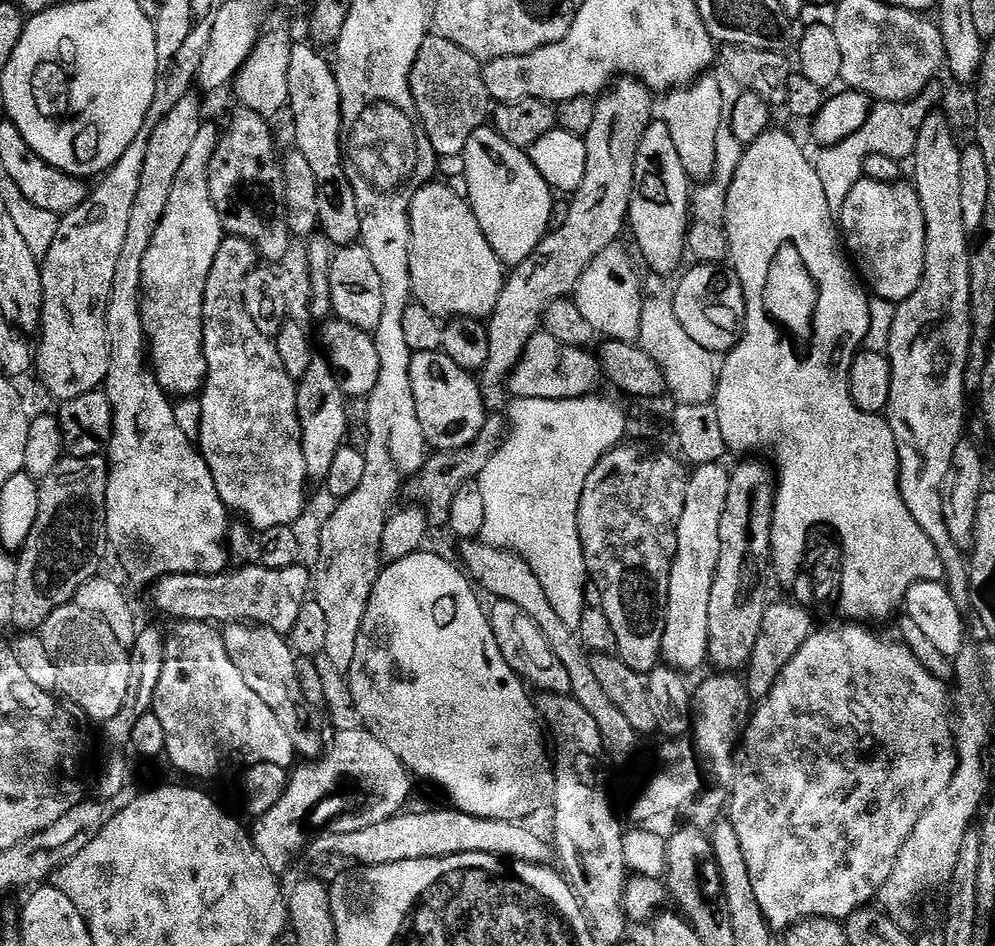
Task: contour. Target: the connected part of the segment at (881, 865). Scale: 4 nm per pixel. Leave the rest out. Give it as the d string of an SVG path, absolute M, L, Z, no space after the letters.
M843 622L844 624L836 624L833 628L824 628L813 631L811 636L806 638L806 642L790 658L790 662L786 662L786 666L782 670L782 674L778 674L778 678L774 682L774 686L769 690L768 695L759 701L760 704L751 709L750 715L746 720L746 727L742 732L742 749L744 748L744 765L740 768L740 777L733 782L730 787L730 819L734 830L738 832L738 842L742 844L742 855L746 858L746 870L750 872L750 882L754 882L754 898L758 902L758 906L765 919L768 920L769 928L773 930L787 930L793 924L797 924L800 920L807 920L809 916L817 916L818 918L826 918L827 920L847 920L850 914L854 914L862 907L871 905L877 899L879 890L882 886L886 886L886 878L890 878L890 870L894 870L894 862L898 862L898 854L902 850L902 846L906 842L906 838L910 838L910 830L914 830L914 826L918 826L918 818L922 818L922 814L926 814L926 810L930 810L930 802L934 802L934 798L938 798L938 794L942 790L946 790L946 786L952 781L952 775L956 773L956 738L954 735L954 716L950 711L950 692L946 687L945 681L938 679L934 674L930 674L930 670L926 670L922 666L922 662L918 662L918 658L912 656L911 650L904 645L899 639L887 640L884 636L879 636L876 632L871 632L871 627L865 626L860 622Z

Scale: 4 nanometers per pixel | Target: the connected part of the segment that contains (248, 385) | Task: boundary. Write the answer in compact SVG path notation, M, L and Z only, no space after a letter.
M225 235L223 242L218 246L218 254L214 254L214 266L210 266L210 278L206 278L206 290L204 291L204 301L202 302L202 318L204 319L204 358L208 376L204 379L204 387L198 396L198 401L202 408L198 447L206 466L210 466L210 474L214 478L214 486L218 488L218 494L222 498L224 507L228 509L229 513L236 515L237 512L249 529L261 533L266 530L274 530L274 526L292 526L297 523L295 520L303 514L304 507L308 504L310 477L306 470L306 458L302 455L302 430L300 429L298 410L296 409L297 381L292 380L286 372L286 367L282 364L275 343L269 337L264 336L262 330L258 330L258 326L254 326L254 322L244 305L244 279L252 273L252 269L257 267L257 264L256 249L251 244L246 243L245 240L237 236Z

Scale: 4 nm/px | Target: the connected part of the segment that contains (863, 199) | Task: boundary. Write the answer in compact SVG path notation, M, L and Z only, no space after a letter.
M862 178L854 190L850 190L838 214L843 247L854 261L863 283L879 299L893 302L910 298L910 294L918 290L926 258L926 218L915 187L906 183L880 184Z

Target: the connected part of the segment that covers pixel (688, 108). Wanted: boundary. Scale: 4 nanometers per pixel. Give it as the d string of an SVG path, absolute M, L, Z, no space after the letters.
M705 74L698 80L683 88L673 88L671 92L659 101L658 116L666 126L670 126L670 138L674 138L674 146L678 150L678 158L682 158L682 170L693 181L703 182L712 179L714 174L714 162L716 161L716 143L718 142L718 130L726 120L726 109L722 102L722 90L715 75Z

